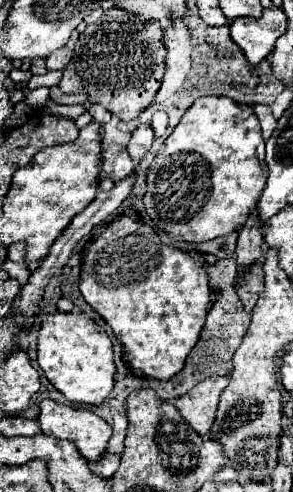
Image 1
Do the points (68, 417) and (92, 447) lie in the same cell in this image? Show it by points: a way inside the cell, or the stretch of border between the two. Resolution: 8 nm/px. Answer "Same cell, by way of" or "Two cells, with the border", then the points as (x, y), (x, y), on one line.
Same cell, by way of (93, 434)

